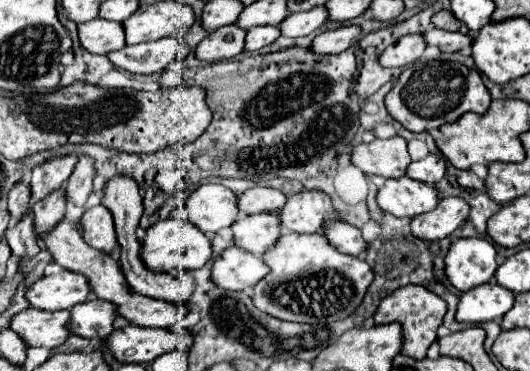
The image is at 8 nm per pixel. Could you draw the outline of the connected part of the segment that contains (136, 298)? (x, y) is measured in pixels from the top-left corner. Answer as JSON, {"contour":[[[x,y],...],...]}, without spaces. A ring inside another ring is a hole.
{"contour":[[[59,222],[51,232],[43,234],[41,240],[45,242],[47,250],[53,254],[53,260],[57,264],[61,264],[67,270],[75,270],[75,272],[87,276],[95,296],[117,304],[119,316],[127,318],[129,322],[133,322],[137,326],[151,326],[151,328],[173,328],[187,314],[187,308],[185,308],[183,302],[155,300],[155,298],[147,298],[147,296],[141,296],[135,290],[131,290],[127,286],[127,282],[123,280],[125,276],[123,276],[119,264],[109,254],[99,252],[99,250],[91,248],[89,244],[85,244],[77,222]]]}

